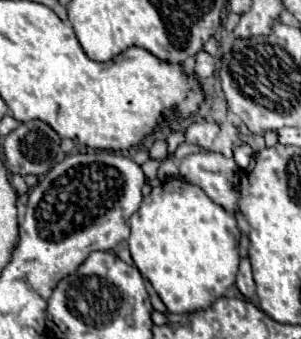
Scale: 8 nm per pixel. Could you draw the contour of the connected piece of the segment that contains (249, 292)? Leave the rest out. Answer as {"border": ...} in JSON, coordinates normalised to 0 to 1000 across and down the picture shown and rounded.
{"border":[[[824,764],[797,770],[797,799],[784,811],[784,847],[797,853],[797,864],[817,882],[844,882],[850,858],[844,858],[844,823],[837,823],[837,799],[831,799],[831,770]]]}

